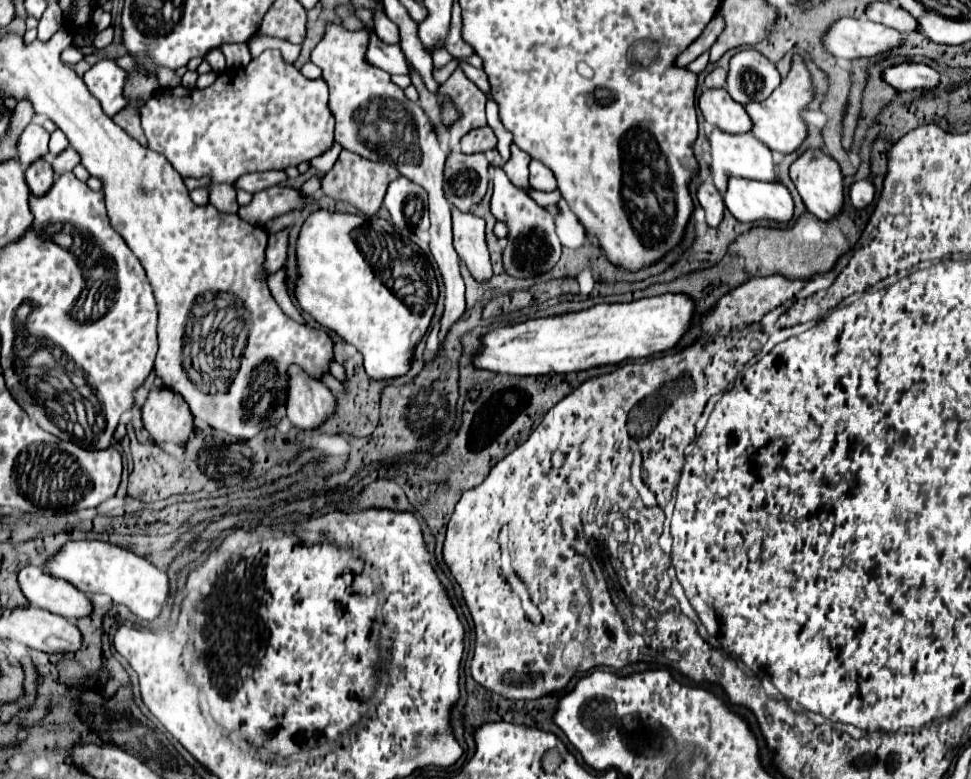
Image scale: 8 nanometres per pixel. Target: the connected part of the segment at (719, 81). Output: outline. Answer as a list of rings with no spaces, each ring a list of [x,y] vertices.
[[[715,67],[715,69],[705,77],[705,87],[725,87],[725,75],[727,75],[725,69]]]

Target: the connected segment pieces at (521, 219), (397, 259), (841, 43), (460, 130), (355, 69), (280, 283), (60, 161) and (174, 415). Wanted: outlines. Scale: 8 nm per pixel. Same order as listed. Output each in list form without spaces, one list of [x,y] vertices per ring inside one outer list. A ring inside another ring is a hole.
[[[499,167],[495,171],[495,189],[491,197],[491,213],[507,225],[507,247],[503,249],[503,269],[517,279],[533,279],[551,271],[561,257],[561,241],[555,233],[555,217],[537,205],[525,191],[513,187]]]
[[[319,209],[311,213],[305,225],[301,227],[297,241],[297,259],[301,271],[301,279],[297,283],[297,301],[303,307],[303,311],[307,311],[321,327],[339,333],[347,343],[359,349],[359,353],[365,359],[365,371],[371,375],[371,379],[395,379],[411,369],[415,347],[431,325],[439,293],[435,271],[431,269],[429,263],[425,263],[425,273],[415,273],[411,257],[417,255],[423,259],[423,251],[413,241],[401,243],[401,239],[397,239],[395,227],[389,225],[387,221],[373,217],[363,219],[361,223],[359,215],[347,217],[349,219],[345,223],[343,213],[329,213],[325,209]],[[357,231],[373,231],[373,235],[377,235],[377,265],[381,263],[385,273],[376,273],[373,263],[369,263],[369,259],[361,255],[361,247],[357,247],[357,239],[353,239]]]
[[[839,19],[825,33],[825,47],[837,63],[849,69],[853,59],[877,57],[899,49],[903,37],[885,25],[873,23],[869,19]]]
[[[457,69],[441,85],[437,96],[443,95],[451,97],[449,101],[457,107],[457,111],[461,111],[461,119],[457,119],[457,123],[453,123],[453,127],[449,127],[449,135],[451,135],[449,151],[455,151],[465,133],[469,133],[471,129],[487,125],[487,119],[485,119],[485,101],[487,101],[487,97],[473,81],[465,77],[465,73],[461,69]]]
[[[359,7],[355,17],[361,19],[363,27],[349,31],[343,23],[327,23],[325,35],[311,53],[311,61],[323,69],[323,79],[329,85],[329,107],[335,115],[335,141],[353,153],[363,155],[369,161],[389,163],[401,171],[407,179],[421,185],[429,195],[429,215],[431,215],[431,255],[445,281],[445,313],[439,329],[439,343],[443,345],[451,327],[465,313],[465,283],[459,271],[459,257],[451,241],[451,207],[443,195],[443,165],[447,153],[441,149],[435,129],[427,119],[419,103],[405,97],[403,89],[391,81],[387,71],[369,65],[365,51],[369,47],[369,37],[375,33],[373,9]]]
[[[281,268],[277,273],[273,273],[269,277],[269,289],[271,289],[271,295],[275,297],[275,301],[279,303],[279,307],[295,321],[299,323],[305,323],[303,317],[299,315],[299,311],[295,309],[293,301],[291,298],[291,293],[289,293],[289,287],[287,287],[287,269]]]
[[[67,147],[65,153],[61,153],[55,161],[53,161],[53,169],[55,169],[55,175],[63,175],[67,171],[73,171],[73,167],[79,163],[79,155],[77,151],[73,151],[71,147]]]
[[[151,389],[141,409],[141,417],[145,429],[155,437],[155,441],[185,447],[189,437],[195,433],[195,421],[189,405],[181,395],[169,389]]]

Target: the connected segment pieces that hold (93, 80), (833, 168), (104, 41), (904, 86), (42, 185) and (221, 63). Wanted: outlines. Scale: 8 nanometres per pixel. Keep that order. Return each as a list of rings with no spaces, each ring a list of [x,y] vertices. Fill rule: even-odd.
[[[103,59],[95,63],[85,75],[83,75],[85,85],[93,93],[93,97],[99,99],[103,111],[113,117],[127,105],[128,100],[123,97],[125,85],[125,71],[119,69],[113,61]]]
[[[811,149],[805,151],[793,165],[791,165],[791,179],[803,199],[803,203],[807,205],[809,213],[813,213],[817,219],[821,221],[829,221],[835,219],[837,215],[843,213],[843,205],[845,205],[845,189],[843,189],[843,175],[841,175],[841,167],[839,163],[827,155],[821,149]]]
[[[110,25],[105,30],[98,32],[94,40],[94,46],[98,49],[102,49],[111,44],[114,37],[114,26]]]
[[[901,63],[883,73],[883,79],[899,91],[925,91],[939,85],[939,73],[921,63]]]
[[[37,159],[35,163],[31,163],[25,169],[25,177],[27,177],[27,185],[33,191],[33,195],[43,195],[53,185],[51,165],[45,159]]]
[[[219,49],[211,51],[211,53],[205,57],[205,61],[211,65],[211,69],[213,69],[215,73],[223,73],[223,71],[225,71],[225,57],[223,57],[223,53],[221,53]]]

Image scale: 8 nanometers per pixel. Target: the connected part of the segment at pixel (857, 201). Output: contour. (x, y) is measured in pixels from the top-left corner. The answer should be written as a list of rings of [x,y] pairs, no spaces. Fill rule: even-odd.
[[[855,181],[849,189],[849,199],[857,209],[865,209],[873,203],[875,197],[875,185],[871,181]]]

